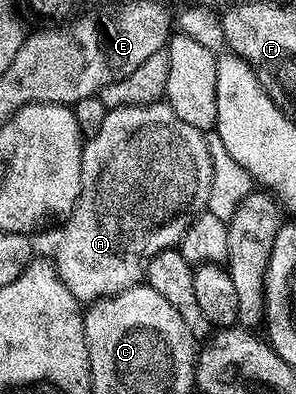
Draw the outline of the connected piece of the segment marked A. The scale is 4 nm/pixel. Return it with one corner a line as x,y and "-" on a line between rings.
153,102
151,106
125,106
119,110
107,110
104,116
104,125
100,133
91,138
85,139
82,148
82,163
80,164
80,196
74,205
74,213
65,219
66,231
58,242
58,251
52,254
54,267
58,270
58,276
62,283
76,296
79,303
93,304
99,298
109,298
111,294
119,294
128,288
139,285
146,277
146,265
156,252
173,250
181,242
188,224
197,214
203,213
208,204
208,188
212,188
212,156
208,152
206,135
201,130
192,128
192,124
184,124
176,112
168,104

